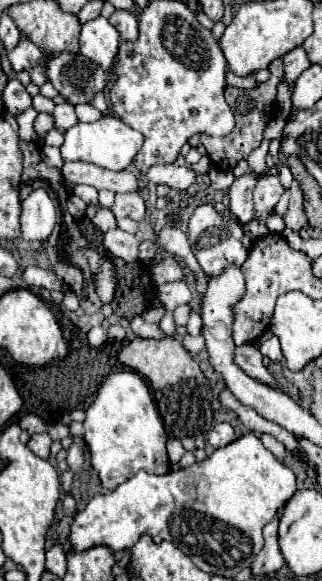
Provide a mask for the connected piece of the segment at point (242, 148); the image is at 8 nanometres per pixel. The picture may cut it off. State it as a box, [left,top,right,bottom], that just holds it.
[190,59,284,171]

